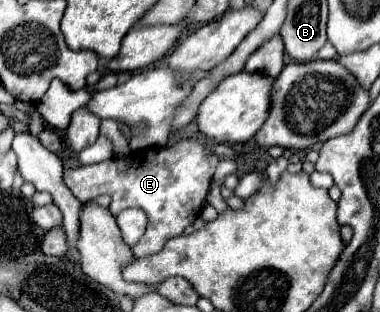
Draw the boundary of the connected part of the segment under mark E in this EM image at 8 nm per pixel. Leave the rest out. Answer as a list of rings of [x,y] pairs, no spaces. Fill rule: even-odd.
[[[184,138],[172,146],[156,146],[142,152],[132,152],[128,158],[110,158],[90,166],[64,170],[64,184],[78,200],[92,200],[108,194],[112,198],[110,212],[116,217],[124,208],[142,208],[148,216],[146,234],[132,248],[136,258],[160,252],[166,240],[180,236],[202,212],[206,194],[220,156],[212,154],[202,142]]]

